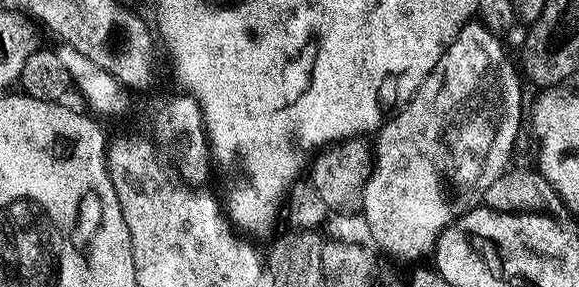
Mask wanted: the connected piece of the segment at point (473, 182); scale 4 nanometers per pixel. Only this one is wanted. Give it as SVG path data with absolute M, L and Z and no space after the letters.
M472 19L463 26L462 31L453 39L453 43L437 59L437 67L421 83L421 87L416 91L406 105L395 114L391 120L383 124L373 141L373 164L371 166L371 178L367 181L365 195L363 196L363 207L361 217L367 220L367 229L371 232L371 237L375 240L374 248L380 249L383 253L388 253L391 257L396 257L399 261L419 261L423 256L430 254L439 242L439 237L452 223L461 215L465 215L470 209L478 209L483 205L485 191L501 176L506 173L512 164L512 153L514 151L514 140L517 131L524 124L525 118L521 113L521 80L520 70L513 62L507 58L507 53L499 43L500 38L494 33L490 33L482 23Z

